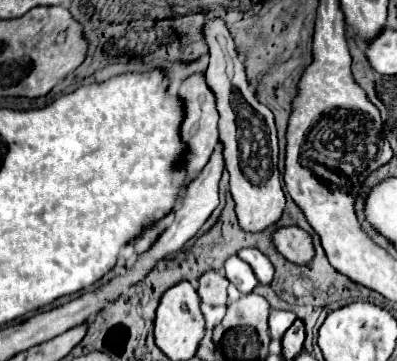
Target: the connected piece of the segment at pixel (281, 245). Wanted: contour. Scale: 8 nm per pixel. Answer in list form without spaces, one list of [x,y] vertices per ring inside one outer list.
[[[280,227],[272,233],[272,245],[292,263],[308,263],[314,255],[312,239],[300,227]]]

